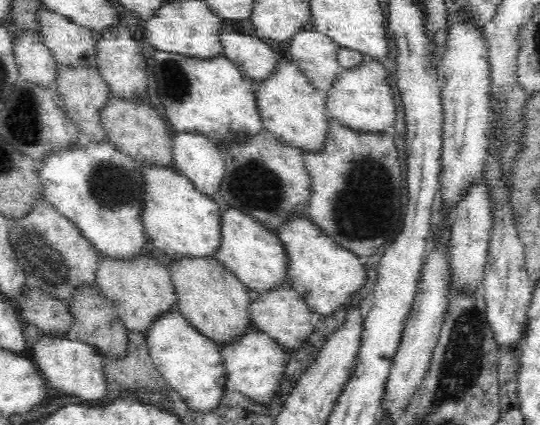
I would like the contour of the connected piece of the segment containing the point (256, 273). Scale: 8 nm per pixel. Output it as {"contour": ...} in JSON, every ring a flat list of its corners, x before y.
{"contour":[[236,208,222,210,220,238,214,257,218,259,252,293,269,291,274,285,287,280,287,260,283,246,272,230,250,214]]}

